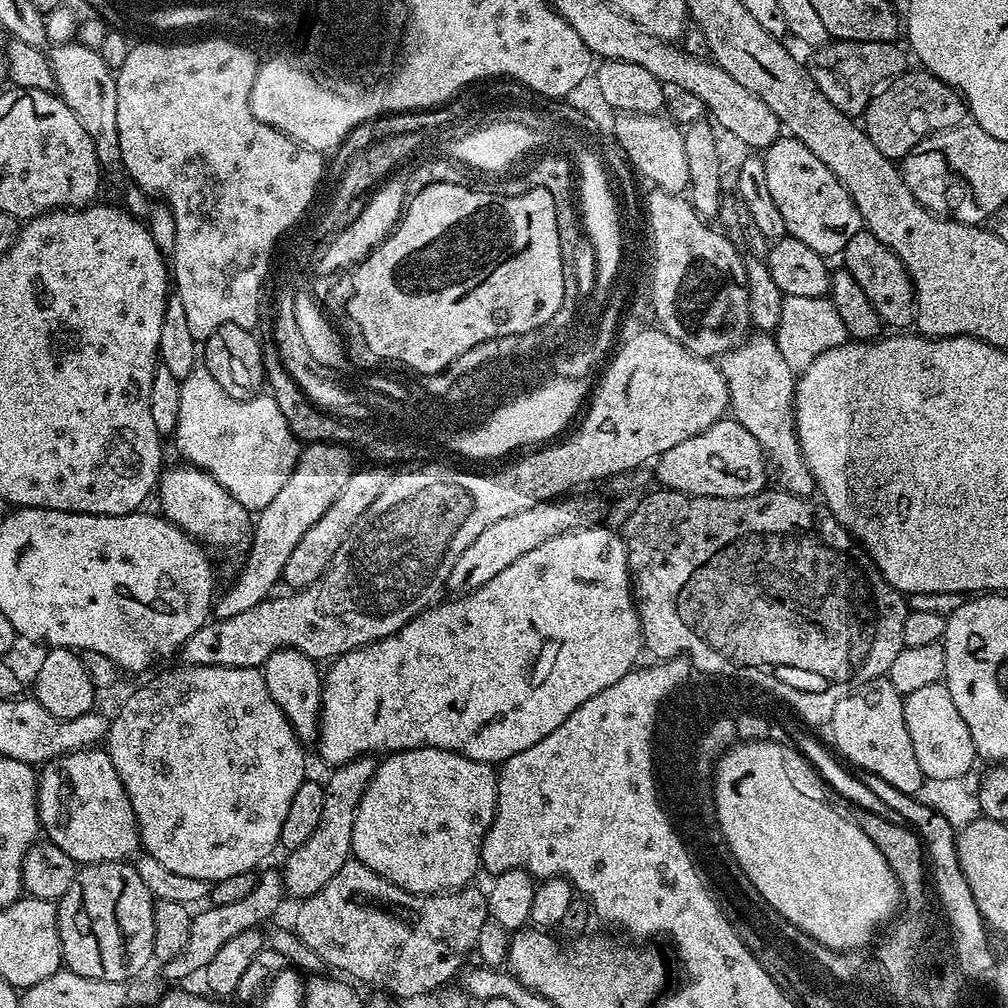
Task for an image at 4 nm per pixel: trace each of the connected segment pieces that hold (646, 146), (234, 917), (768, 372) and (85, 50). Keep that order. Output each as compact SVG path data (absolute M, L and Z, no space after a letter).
M620 114L615 118L617 120L614 135L631 167L640 176L644 175L659 191L683 193L688 188L690 178L690 169L686 166L683 131L671 119L660 114L655 116Z
M279 871L259 873L258 879L255 881L253 890L246 898L239 899L238 902L230 905L204 906L199 909L192 917L192 925L190 926L190 938L186 941L186 950L182 950L182 954L178 954L178 958L163 961L164 976L168 982L184 982L187 976L203 973L204 968L210 962L210 958L214 958L214 954L218 954L219 948L226 942L230 942L230 938L234 938L237 934L242 934L242 930L250 930L251 928L260 928L263 923L270 919L272 915L280 908L280 903L286 900L284 891L284 877Z
M755 333L749 335L739 346L723 353L718 360L720 372L726 378L729 409L731 417L738 421L762 446L765 457L770 463L774 478L783 491L794 493L796 496L811 497L816 490L815 480L812 472L805 462L801 452L800 439L797 437L796 416L795 416L795 381L796 373L787 365L782 350L777 346L773 335L769 333Z
M79 42L52 44L47 49L48 65L56 79L55 91L61 100L74 110L74 118L82 122L94 150L98 154L101 169L108 175L120 174L121 146L118 144L118 92L115 71L103 61L99 51Z

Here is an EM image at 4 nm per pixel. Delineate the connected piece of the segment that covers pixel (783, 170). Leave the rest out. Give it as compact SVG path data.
M787 134L772 143L762 159L767 189L782 214L787 235L798 238L798 242L806 242L810 250L825 258L832 258L835 252L836 255L843 253L850 238L862 231L862 221L858 206L836 175L821 160L814 158L802 142Z

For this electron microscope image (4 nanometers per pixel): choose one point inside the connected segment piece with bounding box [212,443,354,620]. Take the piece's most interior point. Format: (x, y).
(323, 469)

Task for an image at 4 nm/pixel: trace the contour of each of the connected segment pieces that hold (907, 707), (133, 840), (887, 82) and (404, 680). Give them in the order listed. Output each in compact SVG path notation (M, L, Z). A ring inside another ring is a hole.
M945 684L925 686L903 699L906 729L923 779L956 778L977 767L978 757L974 738L970 738L970 726L966 726L962 714L958 714L958 706L954 706L954 698L950 698L950 690Z
M103 747L79 748L43 765L36 778L36 809L43 835L66 850L66 854L77 865L101 864L107 860L124 862L141 851L140 831L130 798L122 786L122 778L118 778L118 770L114 770L114 762Z
M832 40L822 48L811 53L812 64L810 71L818 90L838 106L848 116L863 117L866 106L886 86L890 86L904 72L909 71L909 57L905 49L899 48L899 43L887 40L886 42L854 42L853 40ZM904 52L905 56L904 57ZM908 59L908 60L907 60Z
M600 527L574 528L566 534L558 534L550 538L550 542L542 542L538 550L522 554L518 562L506 566L502 574L494 574L494 578L490 578L490 582L486 582L480 588L457 595L452 598L456 600L448 600L445 604L437 602L431 608L425 608L417 614L394 635L335 657L327 665L328 674L326 670L323 677L318 737L321 758L328 766L339 766L360 756L405 752L411 748L441 748L460 752L466 758L483 764L499 766L504 761L514 758L514 754L530 750L534 742L542 742L542 738L546 738L546 734L551 734L553 730L558 730L558 726L562 726L562 722L566 722L566 718L570 718L570 714L574 714L574 710L582 706L582 702L590 702L594 694L606 690L606 686L614 686L618 678L633 671L638 664L636 659L644 648L644 635L640 629L636 603L632 600L632 583L628 581L628 551L624 545L624 537L619 531L611 532L608 528Z

